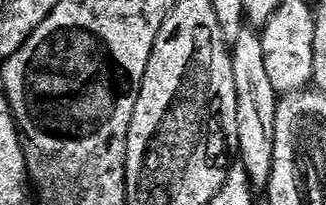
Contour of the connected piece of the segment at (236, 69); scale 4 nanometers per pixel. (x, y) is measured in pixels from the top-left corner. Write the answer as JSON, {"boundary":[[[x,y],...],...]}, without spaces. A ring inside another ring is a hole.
{"boundary":[[[245,29],[233,36],[230,60],[236,81],[236,101],[238,102],[238,129],[236,151],[242,154],[241,166],[246,168],[248,177],[255,188],[262,189],[270,182],[272,157],[274,156],[274,126],[279,94],[272,89],[272,81],[264,66],[262,36],[257,30]]]}

